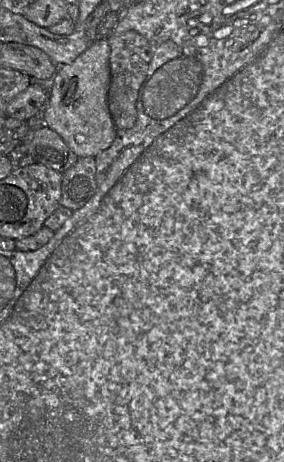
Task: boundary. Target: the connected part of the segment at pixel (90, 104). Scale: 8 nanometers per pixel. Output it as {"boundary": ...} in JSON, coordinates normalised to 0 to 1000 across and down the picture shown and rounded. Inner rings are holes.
{"boundary":[[[338,84],[250,139],[211,143],[180,171],[148,266],[190,281],[275,342],[335,340],[387,320],[412,297],[380,232],[387,117],[380,87]]]}

